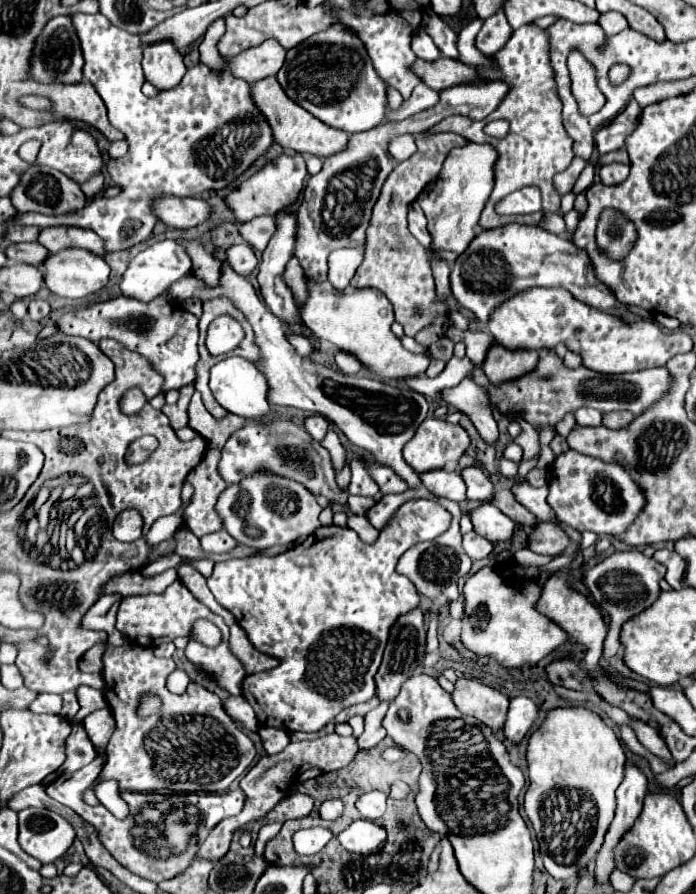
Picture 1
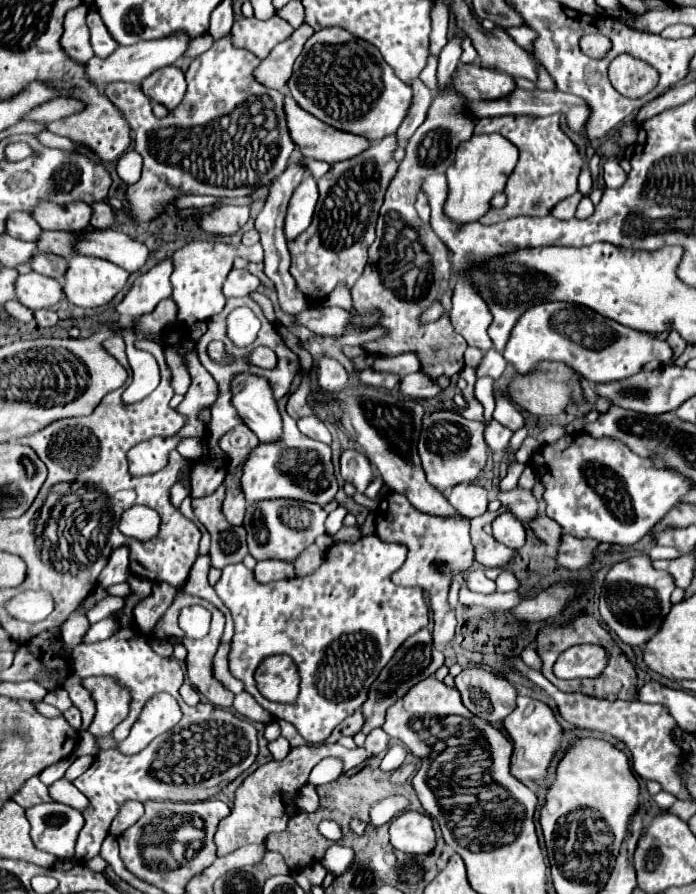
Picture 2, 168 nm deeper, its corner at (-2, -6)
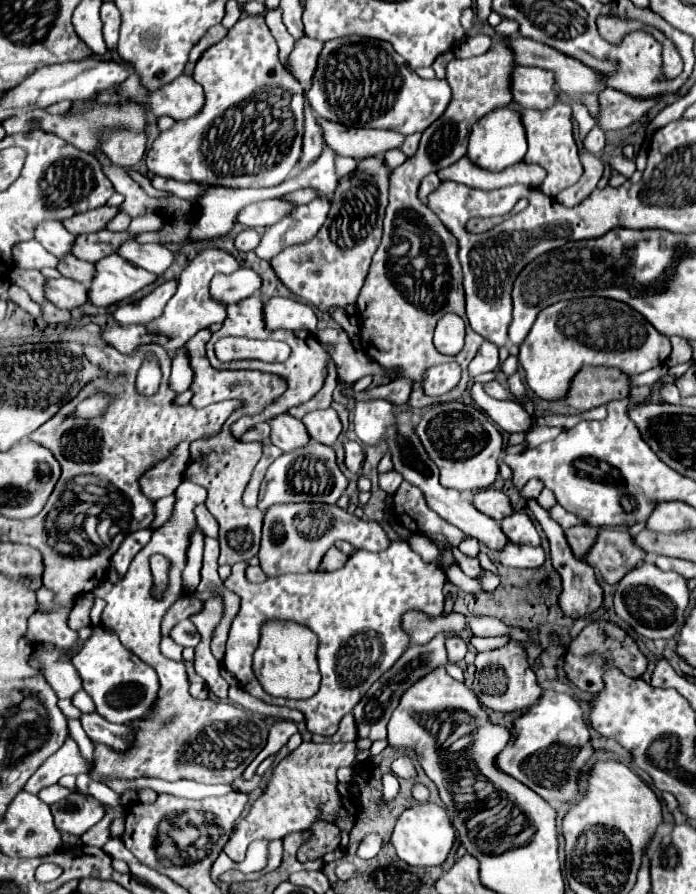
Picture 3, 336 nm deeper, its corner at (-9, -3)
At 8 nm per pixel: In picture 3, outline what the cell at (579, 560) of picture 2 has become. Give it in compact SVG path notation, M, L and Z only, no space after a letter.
M601 528L585 560L601 572L605 582L615 586L635 564L645 560L645 550L641 550L625 530Z

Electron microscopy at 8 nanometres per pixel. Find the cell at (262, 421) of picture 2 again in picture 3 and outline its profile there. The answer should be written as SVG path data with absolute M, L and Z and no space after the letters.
M279 414L269 420L271 426L271 442L283 452L291 452L309 442L309 434L301 420L285 414Z

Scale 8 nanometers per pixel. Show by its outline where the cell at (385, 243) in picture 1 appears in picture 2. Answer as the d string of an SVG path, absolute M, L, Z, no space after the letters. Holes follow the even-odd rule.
M450 83L448 87L444 87L444 91L440 91L440 95L434 95L434 101L428 109L426 121L416 129L416 133L412 135L412 139L406 145L406 157L400 161L398 171L394 175L394 179L388 185L386 197L384 197L384 205L380 209L380 217L378 217L378 227L376 227L376 241L370 245L368 251L368 267L364 269L364 273L360 275L360 279L356 281L356 285L352 287L352 301L354 301L354 309L358 315L366 315L368 311L380 311L378 317L378 327L384 329L384 335L373 341L362 343L366 353L372 355L388 356L400 355L400 353L414 353L420 359L420 371L430 377L432 381L436 381L438 377L452 377L456 373L462 371L464 367L464 351L466 351L466 341L464 337L456 335L450 319L448 319L448 311L452 307L452 265L450 265L450 251L448 247L444 247L442 239L434 235L432 227L428 223L420 223L416 209L414 209L414 201L416 195L426 179L428 173L432 171L440 171L446 173L446 169L452 165L456 147L460 143L458 137L470 137L474 133L474 123L478 119L472 115L470 111L470 101L464 99L464 95L454 87L454 83ZM440 301L444 307L444 315L438 321L428 321L422 323L420 315L434 303Z

